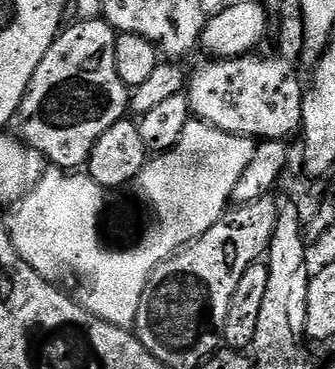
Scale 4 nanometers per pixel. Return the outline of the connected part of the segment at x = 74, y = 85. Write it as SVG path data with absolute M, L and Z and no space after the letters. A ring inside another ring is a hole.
M101 19L77 21L59 32L52 47L48 47L48 55L40 59L40 67L36 67L36 75L28 83L20 110L21 140L39 158L67 171L85 166L94 141L112 123L127 116L131 94L120 79L120 71L116 71L118 33Z

